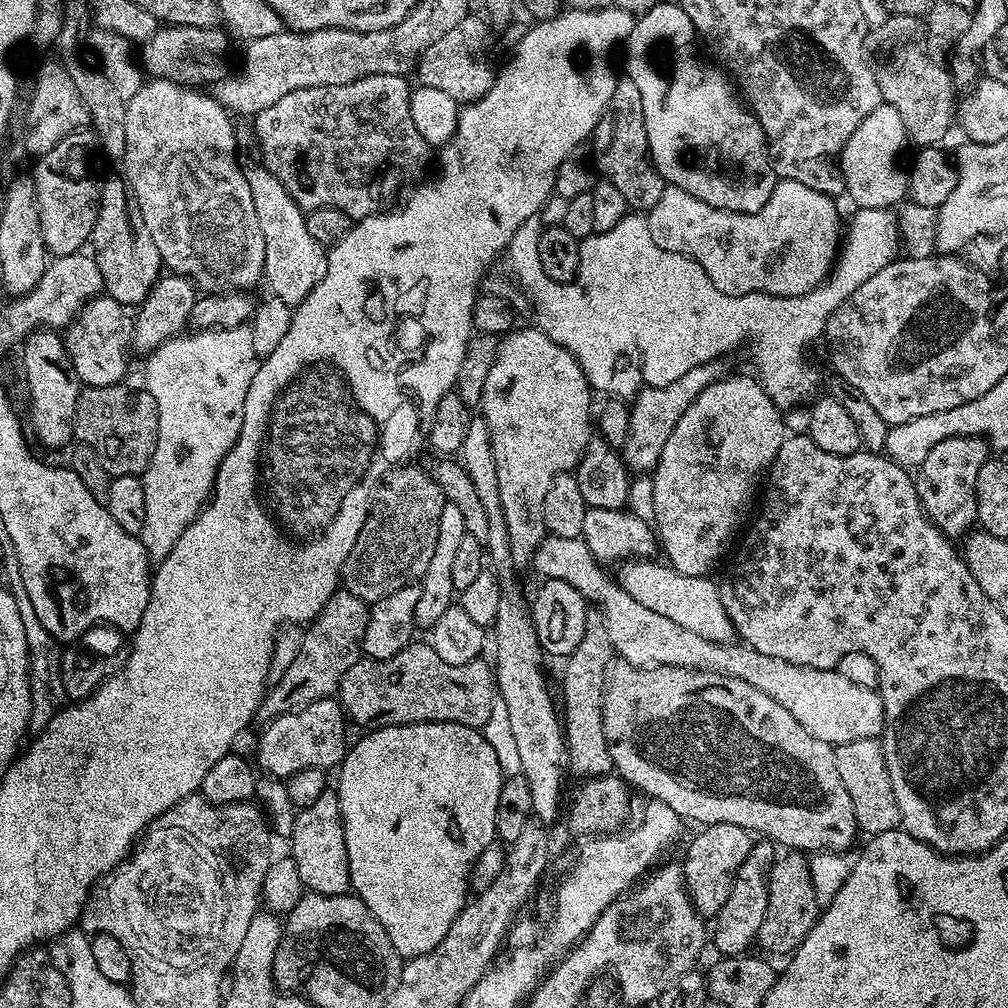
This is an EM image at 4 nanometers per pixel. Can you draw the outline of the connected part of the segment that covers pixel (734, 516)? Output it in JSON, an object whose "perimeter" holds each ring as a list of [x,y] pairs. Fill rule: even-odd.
{"perimeter":[[[725,375],[716,380],[678,418],[678,426],[666,438],[660,461],[652,476],[654,488],[654,531],[659,547],[665,552],[667,563],[687,576],[708,576],[716,559],[724,552],[728,539],[741,531],[740,523],[752,504],[756,492],[755,480],[772,467],[774,458],[782,446],[786,429],[777,401],[768,397],[768,391],[759,379],[748,376]]]}

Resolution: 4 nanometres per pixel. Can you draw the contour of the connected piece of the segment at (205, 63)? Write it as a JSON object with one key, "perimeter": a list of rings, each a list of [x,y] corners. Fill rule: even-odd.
{"perimeter":[[[177,24],[157,27],[155,34],[142,45],[143,71],[157,80],[173,80],[176,84],[185,86],[202,86],[198,84],[208,83],[211,85],[217,78],[225,75],[224,55],[228,52],[227,39],[229,40],[229,37],[216,28]]]}

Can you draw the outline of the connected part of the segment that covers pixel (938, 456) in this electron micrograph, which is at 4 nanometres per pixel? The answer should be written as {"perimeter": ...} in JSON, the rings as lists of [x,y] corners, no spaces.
{"perimeter":[[[978,436],[950,438],[946,442],[938,442],[930,454],[920,463],[914,472],[916,493],[920,506],[928,515],[928,519],[949,538],[967,537],[970,529],[977,523],[975,501],[975,479],[979,467],[990,458],[990,445],[987,440]]]}

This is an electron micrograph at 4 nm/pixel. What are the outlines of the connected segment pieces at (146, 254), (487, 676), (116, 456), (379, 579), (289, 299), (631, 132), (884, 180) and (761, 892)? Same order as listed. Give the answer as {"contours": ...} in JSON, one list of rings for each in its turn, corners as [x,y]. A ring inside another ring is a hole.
{"contours":[[[[123,175],[110,177],[99,189],[99,212],[91,234],[90,252],[101,271],[103,291],[121,306],[141,305],[162,276],[158,246],[154,246],[150,230],[146,230],[139,215],[130,207],[130,193]]],[[[413,642],[404,647],[401,652],[394,654],[394,658],[386,658],[385,660],[369,660],[361,658],[354,662],[354,666],[350,666],[350,670],[346,670],[346,674],[342,674],[342,682],[338,689],[338,699],[344,705],[347,715],[350,717],[353,725],[361,724],[364,730],[374,728],[385,728],[391,724],[427,724],[435,722],[438,724],[461,724],[462,726],[470,726],[471,728],[483,729],[486,722],[490,722],[490,714],[494,710],[494,706],[498,703],[498,691],[496,682],[496,673],[493,665],[484,661],[484,658],[477,658],[466,662],[465,664],[451,664],[450,662],[442,662],[442,658],[438,658],[438,654],[434,654],[434,650],[426,642]]],[[[121,382],[105,388],[85,387],[72,419],[75,439],[98,454],[111,477],[140,476],[148,468],[158,446],[158,406],[154,398],[147,390],[127,388],[126,385]]],[[[397,466],[384,477],[372,501],[372,506],[368,509],[366,522],[354,542],[354,550],[350,550],[344,563],[343,591],[354,594],[366,602],[375,602],[387,596],[393,585],[407,577],[404,575],[411,568],[416,575],[413,577],[423,577],[426,566],[430,566],[430,554],[434,554],[434,546],[438,542],[438,518],[442,518],[442,506],[446,503],[444,492],[425,469],[423,472],[420,468],[408,467]]],[[[257,166],[244,173],[254,198],[254,214],[258,214],[258,227],[266,242],[266,262],[263,279],[268,280],[268,288],[273,297],[295,306],[307,298],[310,286],[322,282],[328,272],[328,252],[325,245],[314,242],[314,237],[306,231],[306,212],[297,206],[294,198],[278,182],[270,169]]],[[[617,79],[614,94],[592,131],[591,144],[592,156],[596,159],[595,171],[621,192],[629,209],[644,214],[654,206],[654,202],[658,202],[658,198],[662,198],[666,182],[652,161],[652,152],[648,149],[646,118],[642,114],[642,94],[638,94],[638,86],[634,86],[632,80]]],[[[881,103],[859,124],[838,157],[845,193],[856,208],[892,208],[907,195],[907,173],[898,166],[900,152],[907,145],[907,132],[898,110]]],[[[760,838],[753,843],[750,854],[742,862],[742,866],[732,878],[730,898],[722,902],[722,910],[714,917],[716,929],[711,929],[710,944],[720,951],[721,957],[743,956],[749,951],[751,944],[757,943],[756,935],[762,926],[762,918],[766,918],[766,902],[768,901],[768,871],[771,870],[778,852],[773,841]]]]}

